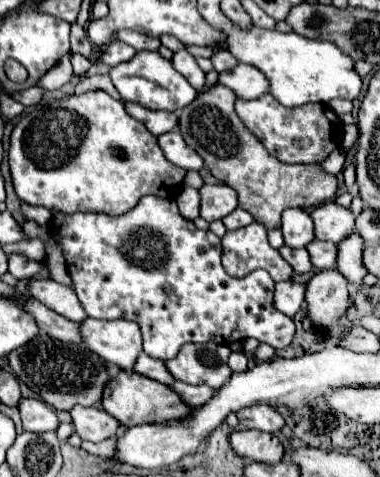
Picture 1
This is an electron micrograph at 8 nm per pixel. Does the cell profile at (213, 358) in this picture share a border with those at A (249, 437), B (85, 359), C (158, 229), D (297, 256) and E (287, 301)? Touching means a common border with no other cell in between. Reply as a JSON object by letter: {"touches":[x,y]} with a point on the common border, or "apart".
{"A":"apart","B":"apart","C":{"touches":[196,342]},"D":"apart","E":"apart"}

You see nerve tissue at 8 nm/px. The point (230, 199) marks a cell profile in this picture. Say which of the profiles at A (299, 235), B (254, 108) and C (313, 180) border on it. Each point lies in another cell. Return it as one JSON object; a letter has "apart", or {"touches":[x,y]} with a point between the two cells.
{"A":"apart","B":"apart","C":{"touches":[233,189]}}

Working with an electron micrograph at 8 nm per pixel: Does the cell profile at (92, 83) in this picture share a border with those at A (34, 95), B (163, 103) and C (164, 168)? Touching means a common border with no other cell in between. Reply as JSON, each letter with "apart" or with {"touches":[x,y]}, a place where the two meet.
{"A":"apart","B":{"touches":[114,86]},"C":{"touches":[98,90]}}

